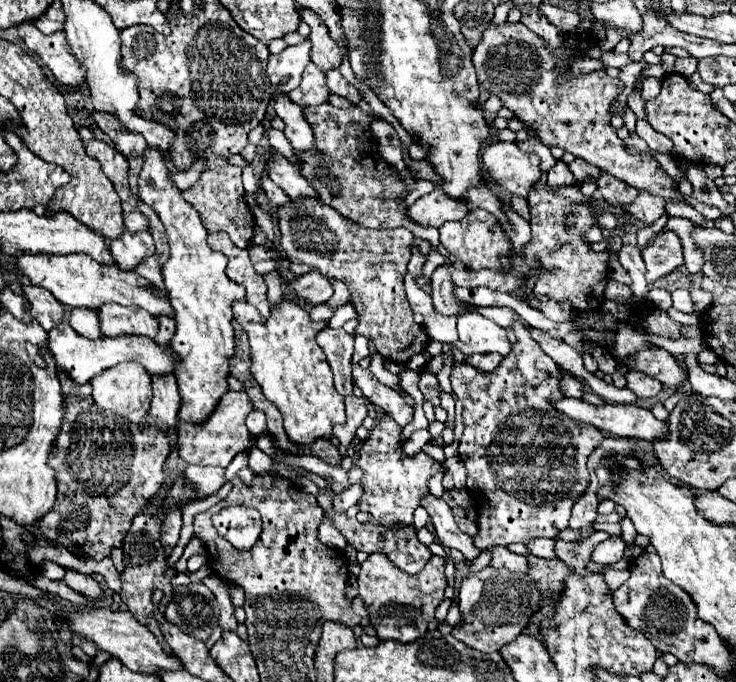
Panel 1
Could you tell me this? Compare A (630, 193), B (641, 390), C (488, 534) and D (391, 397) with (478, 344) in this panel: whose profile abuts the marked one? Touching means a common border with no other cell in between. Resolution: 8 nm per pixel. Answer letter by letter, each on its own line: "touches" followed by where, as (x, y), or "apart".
A: apart
B: apart
C: touches (510, 348)
D: apart

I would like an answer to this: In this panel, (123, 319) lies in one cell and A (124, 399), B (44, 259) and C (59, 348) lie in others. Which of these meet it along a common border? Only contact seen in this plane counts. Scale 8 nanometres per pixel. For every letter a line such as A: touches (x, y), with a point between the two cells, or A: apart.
A: apart
B: touches (129, 305)
C: touches (128, 334)

